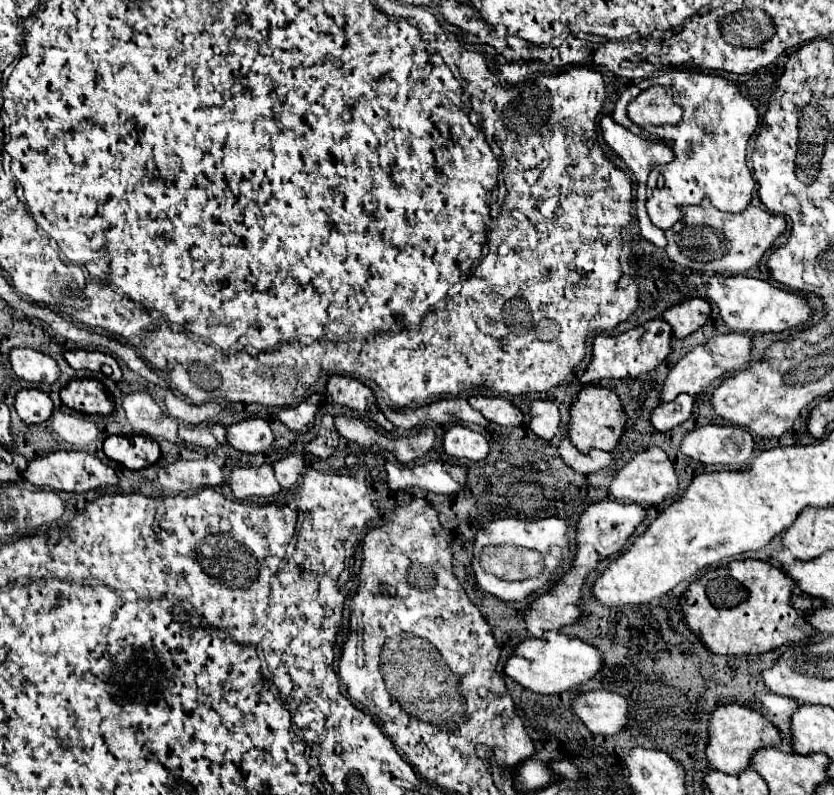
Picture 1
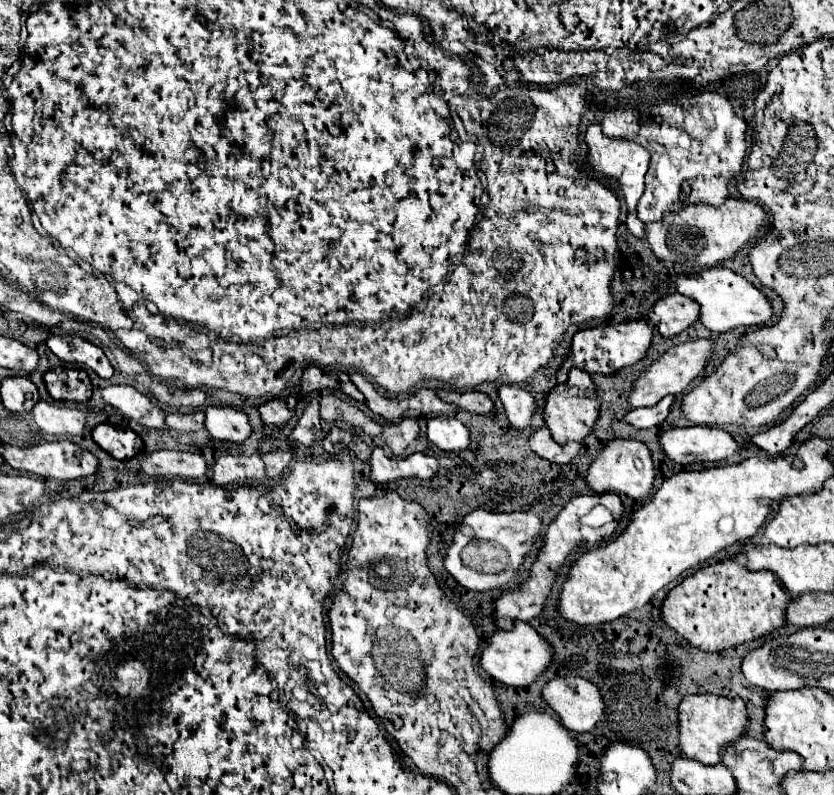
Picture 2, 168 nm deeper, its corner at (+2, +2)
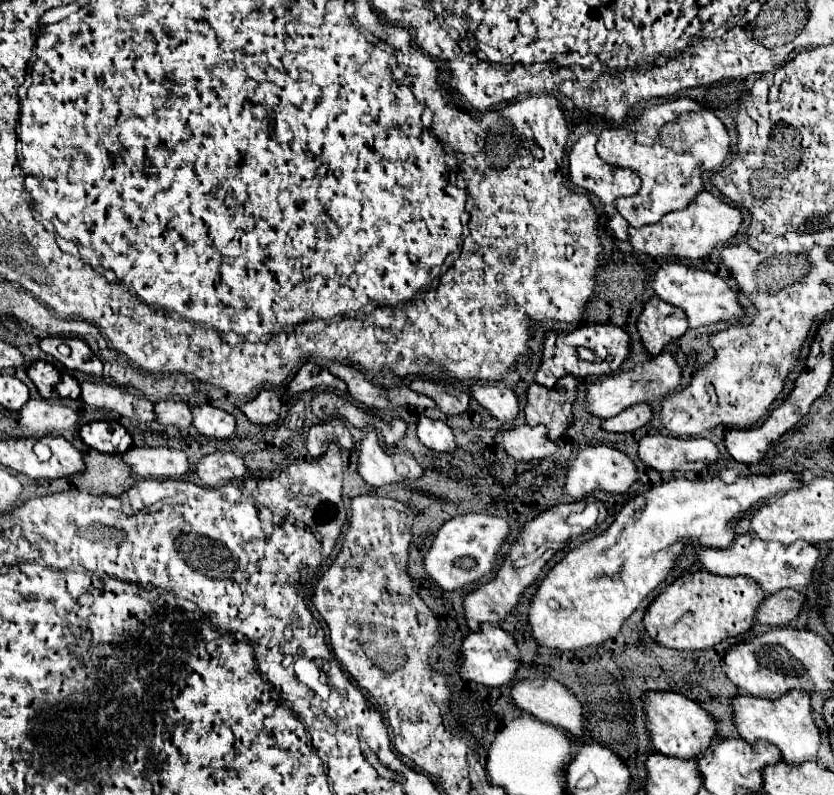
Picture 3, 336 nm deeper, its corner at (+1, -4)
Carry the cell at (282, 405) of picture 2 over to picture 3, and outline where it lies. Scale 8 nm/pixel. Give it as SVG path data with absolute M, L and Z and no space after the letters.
M280 387L276 389L262 389L252 401L240 405L242 413L258 425L272 425L278 421L280 413Z

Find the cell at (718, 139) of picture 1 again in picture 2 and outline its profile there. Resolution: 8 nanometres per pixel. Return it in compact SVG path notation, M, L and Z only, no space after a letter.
M695 93L695 95L673 95L673 99L659 99L659 105L651 103L651 113L655 113L655 117L663 119L659 123L641 123L637 121L635 109L627 109L625 107L615 107L611 109L605 119L601 121L603 133L607 137L625 137L631 139L639 145L645 145L651 153L651 163L649 163L649 171L645 175L645 193L639 199L637 205L637 213L639 219L643 223L653 223L653 221L661 221L665 213L671 211L679 211L683 209L683 205L697 205L697 203L707 203L707 205L723 205L723 201L727 201L731 197L729 187L731 183L735 183L737 175L741 173L743 161L745 161L745 129L747 123L735 115L733 105L729 103L727 97L719 95L719 93Z

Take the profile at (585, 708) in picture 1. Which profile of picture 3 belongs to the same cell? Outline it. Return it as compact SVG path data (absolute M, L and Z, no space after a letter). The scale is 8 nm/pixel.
M522 679L518 683L514 683L510 687L510 701L534 715L536 719L544 721L544 723L552 723L556 727L562 727L574 735L580 735L582 729L584 729L584 709L580 705L580 701L558 681L552 681L552 679Z

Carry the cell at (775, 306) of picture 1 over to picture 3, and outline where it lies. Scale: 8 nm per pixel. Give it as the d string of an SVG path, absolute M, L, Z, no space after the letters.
M664 261L654 275L652 289L662 301L682 309L686 313L692 329L700 327L700 325L712 325L718 321L732 321L744 313L744 309L738 305L738 299L732 293L732 289L718 275L708 273L704 269L684 265L684 263Z

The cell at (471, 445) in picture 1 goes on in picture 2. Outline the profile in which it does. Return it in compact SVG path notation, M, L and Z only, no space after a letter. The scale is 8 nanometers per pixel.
M455 417L429 419L427 437L441 451L463 451L471 443L469 429Z

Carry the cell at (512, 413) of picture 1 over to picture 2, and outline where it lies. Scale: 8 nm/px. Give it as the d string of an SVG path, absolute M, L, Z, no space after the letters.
M437 391L437 395L453 405L459 405L465 411L477 413L477 415L489 415L495 413L495 403L489 395L479 391L467 391L467 393L455 393L455 391Z

